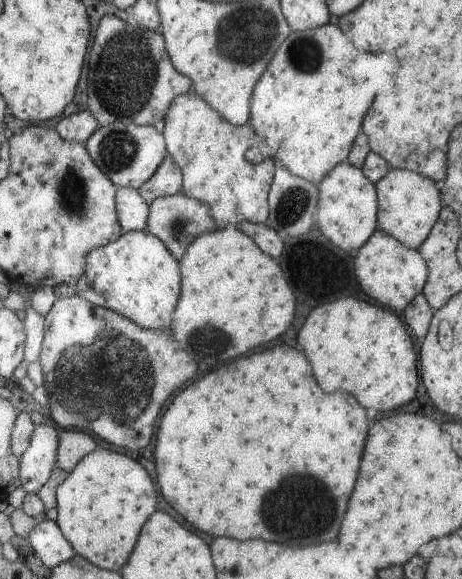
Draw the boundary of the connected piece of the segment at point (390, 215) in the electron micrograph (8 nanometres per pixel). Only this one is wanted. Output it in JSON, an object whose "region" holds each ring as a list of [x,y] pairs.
{"region":[[[391,168],[376,182],[376,189],[379,190],[380,229],[410,249],[418,249],[431,235],[431,229],[442,214],[442,199],[434,180],[407,169]]]}

